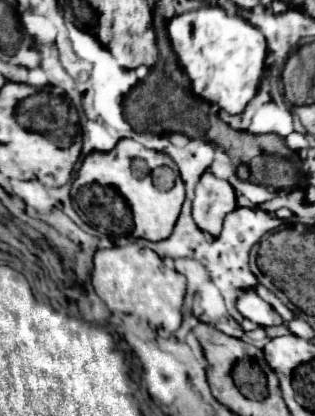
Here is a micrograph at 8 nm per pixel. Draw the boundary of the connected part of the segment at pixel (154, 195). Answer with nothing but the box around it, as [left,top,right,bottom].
[71,138,184,242]

